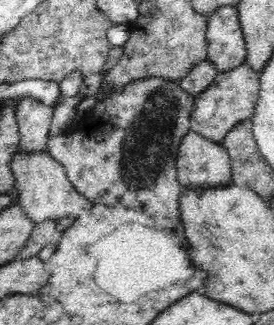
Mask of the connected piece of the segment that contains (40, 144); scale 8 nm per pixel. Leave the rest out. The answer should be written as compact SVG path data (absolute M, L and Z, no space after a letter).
M24 97L18 101L16 119L21 136L20 151L32 153L48 150L53 112L54 109L34 97Z

